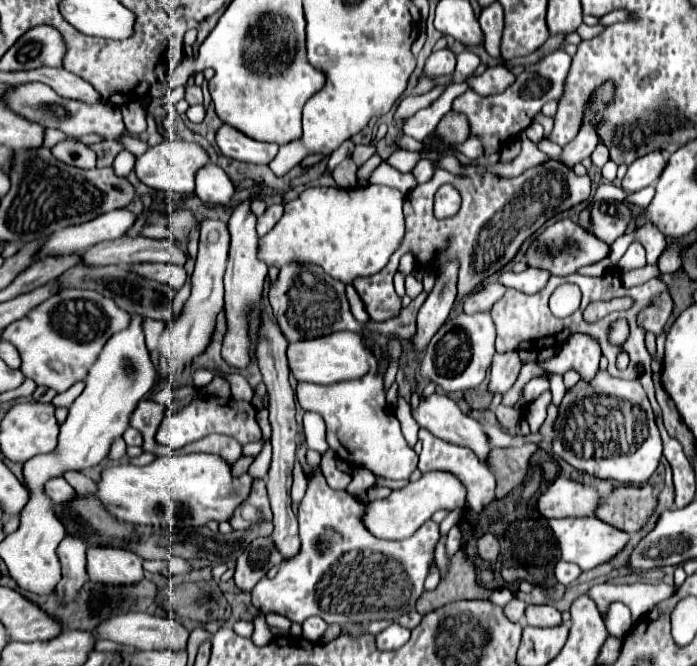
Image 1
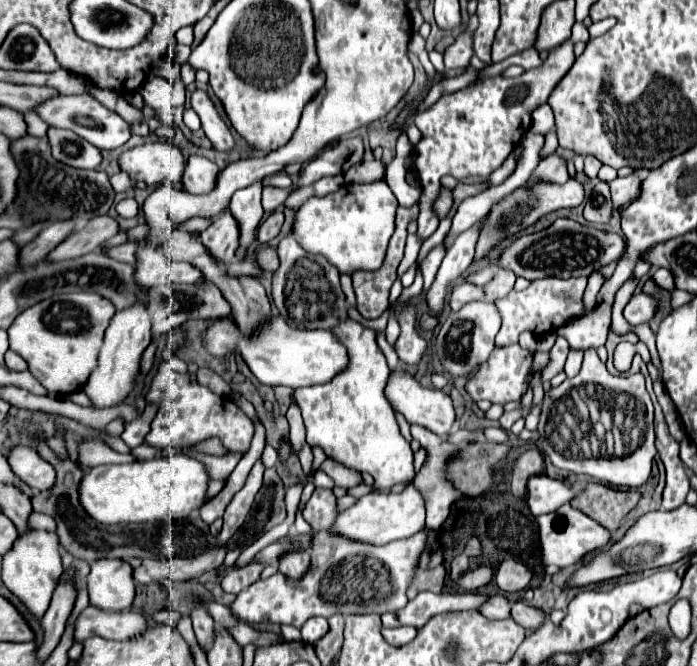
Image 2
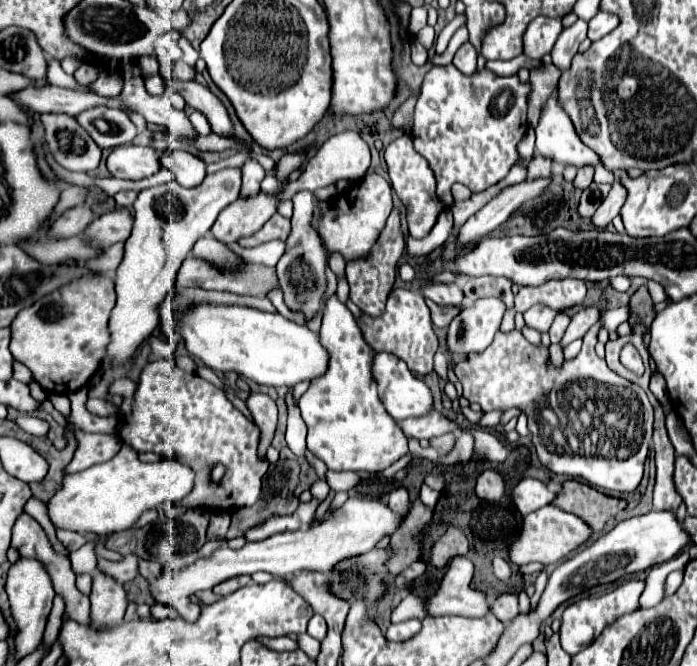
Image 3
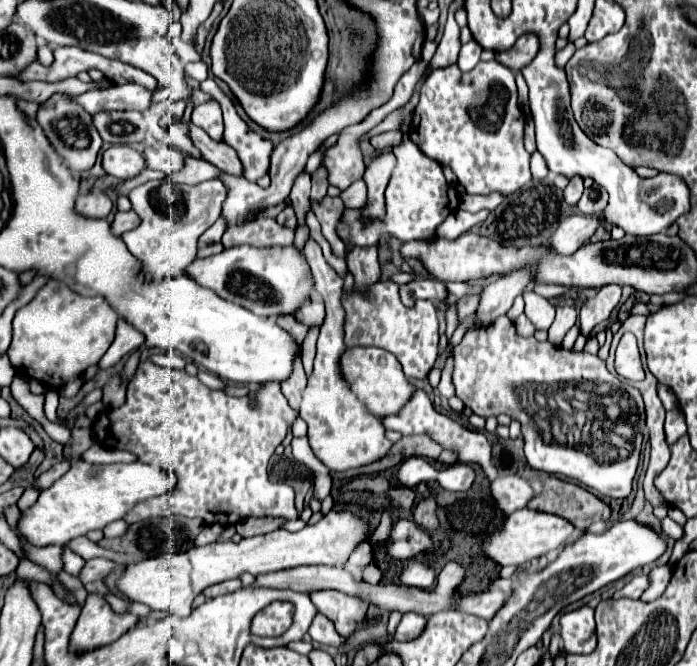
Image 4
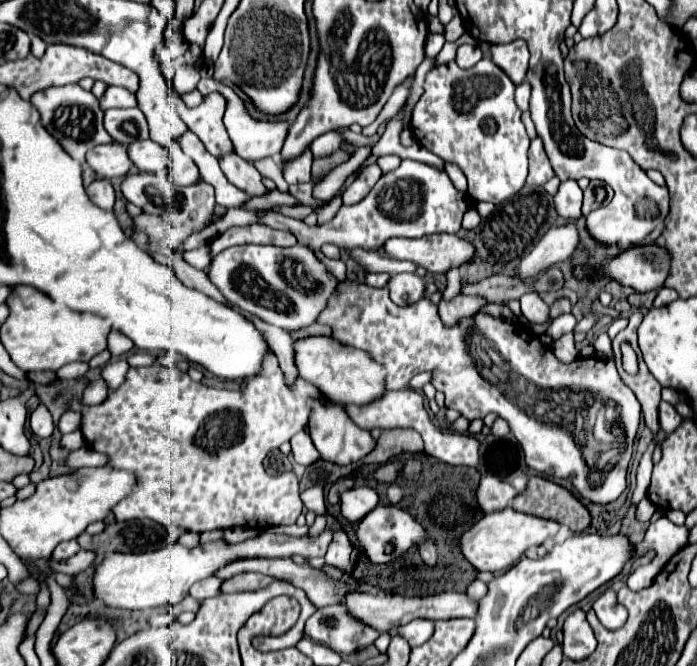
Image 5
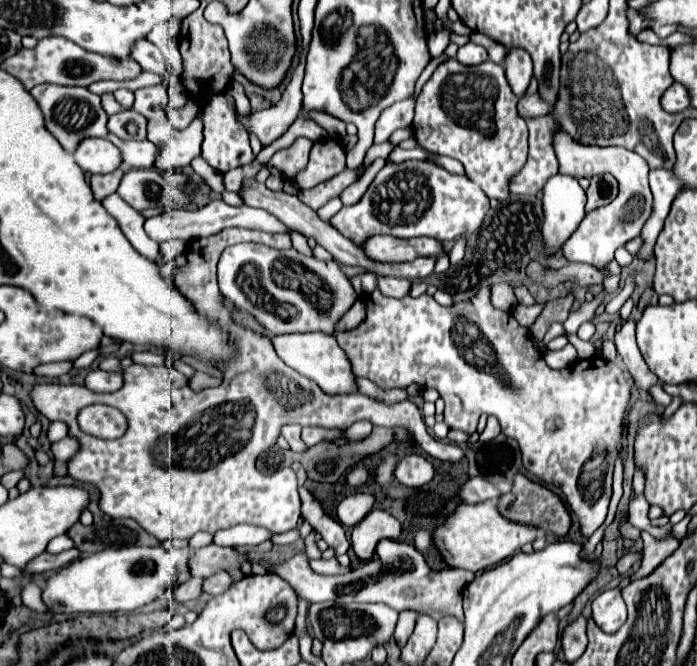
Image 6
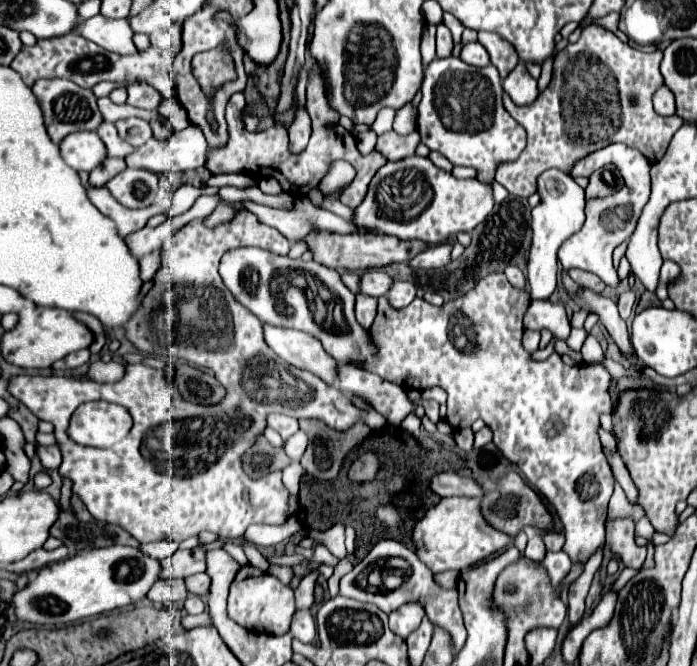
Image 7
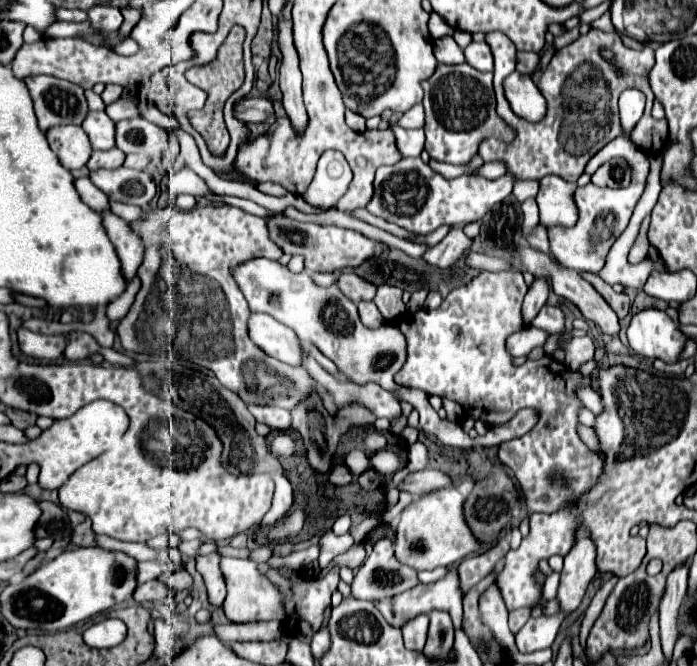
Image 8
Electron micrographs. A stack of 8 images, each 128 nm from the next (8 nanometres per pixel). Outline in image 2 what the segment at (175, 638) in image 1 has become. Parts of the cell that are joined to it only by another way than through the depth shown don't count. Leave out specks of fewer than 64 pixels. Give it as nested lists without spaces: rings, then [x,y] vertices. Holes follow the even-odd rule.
[[[88,606],[76,622],[76,642],[100,636],[108,640],[130,640],[146,634],[148,620],[140,612],[104,612]]]

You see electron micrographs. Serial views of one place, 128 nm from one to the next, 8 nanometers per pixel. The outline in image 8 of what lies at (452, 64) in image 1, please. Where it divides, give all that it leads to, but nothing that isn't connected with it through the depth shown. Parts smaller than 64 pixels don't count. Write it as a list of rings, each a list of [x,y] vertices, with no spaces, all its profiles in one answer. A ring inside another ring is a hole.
[[[470,42],[464,48],[466,62],[480,72],[492,72],[492,54],[486,42]]]

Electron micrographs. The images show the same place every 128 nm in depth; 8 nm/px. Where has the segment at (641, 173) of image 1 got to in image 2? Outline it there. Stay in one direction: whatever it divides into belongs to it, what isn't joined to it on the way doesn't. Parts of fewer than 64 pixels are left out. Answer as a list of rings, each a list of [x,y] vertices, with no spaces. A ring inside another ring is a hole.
[[[634,170],[630,176],[626,178],[616,178],[610,182],[610,192],[612,192],[612,200],[614,200],[614,208],[624,206],[626,202],[634,200],[638,196],[638,190],[642,186],[642,178],[638,174],[638,170]]]

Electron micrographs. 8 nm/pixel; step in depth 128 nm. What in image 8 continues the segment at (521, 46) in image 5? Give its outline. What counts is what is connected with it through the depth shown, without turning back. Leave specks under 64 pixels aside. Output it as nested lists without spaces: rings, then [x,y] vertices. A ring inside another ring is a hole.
[[[512,72],[504,80],[504,92],[506,92],[506,100],[510,102],[510,108],[520,118],[526,118],[530,122],[538,122],[544,118],[546,100],[530,76]]]

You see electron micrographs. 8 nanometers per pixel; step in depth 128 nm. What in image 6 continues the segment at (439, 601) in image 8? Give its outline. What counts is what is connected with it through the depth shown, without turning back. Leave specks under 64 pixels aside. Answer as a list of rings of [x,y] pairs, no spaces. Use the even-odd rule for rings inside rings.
[[[412,610],[400,612],[400,618],[398,618],[398,624],[396,624],[396,632],[394,632],[394,638],[396,638],[398,648],[402,648],[402,646],[408,642],[410,634],[412,634],[412,630],[414,630],[416,618],[418,618],[418,614],[412,612]]]

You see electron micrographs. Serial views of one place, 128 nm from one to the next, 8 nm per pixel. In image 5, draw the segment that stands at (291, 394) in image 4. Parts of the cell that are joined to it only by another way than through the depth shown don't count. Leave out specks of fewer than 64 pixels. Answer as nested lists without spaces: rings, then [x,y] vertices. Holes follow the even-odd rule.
[[[242,312],[242,314],[246,318],[250,318],[254,322],[254,326],[258,326],[258,330],[266,336],[270,348],[274,350],[274,354],[280,362],[280,370],[286,378],[286,384],[292,386],[300,378],[300,374],[298,374],[298,366],[294,362],[294,340],[290,338],[290,334],[286,330],[282,330],[278,326],[270,326],[270,324],[266,324],[266,322],[262,322],[262,320],[246,314],[246,312]]]

